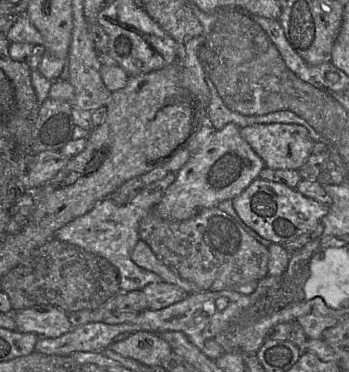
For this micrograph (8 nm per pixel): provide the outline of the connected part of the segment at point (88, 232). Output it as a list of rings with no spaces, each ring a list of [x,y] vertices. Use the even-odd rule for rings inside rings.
[[[169,172],[164,178],[158,180],[137,196],[128,204],[116,205],[110,197],[97,203],[89,212],[72,220],[58,229],[53,238],[62,242],[76,245],[87,252],[101,256],[114,265],[120,277],[120,291],[129,292],[142,290],[151,283],[162,282],[162,278],[154,272],[148,271],[136,265],[131,259],[131,253],[140,240],[139,225],[148,212],[152,211],[155,205],[161,200],[167,188],[175,181],[176,173]],[[97,231],[104,232],[104,238],[98,238]]]

